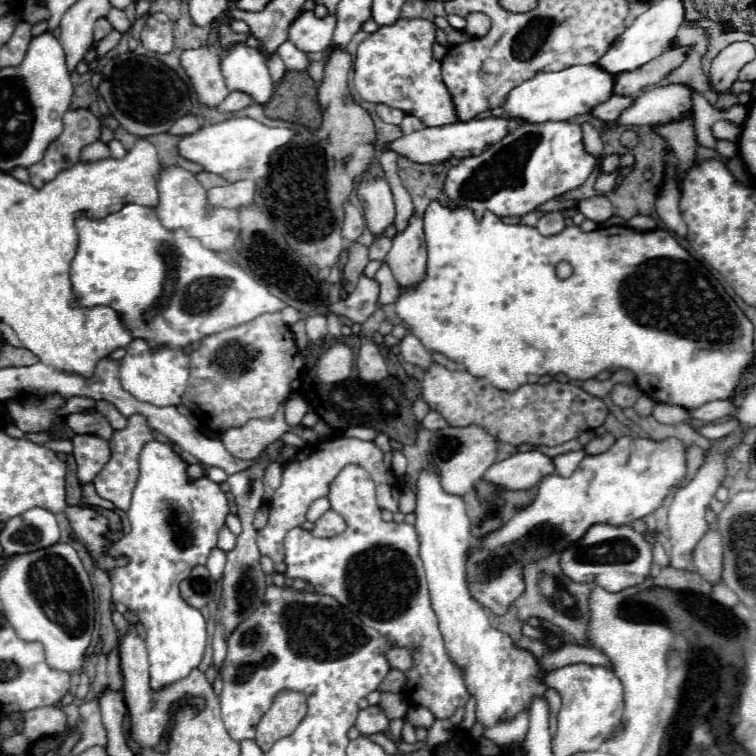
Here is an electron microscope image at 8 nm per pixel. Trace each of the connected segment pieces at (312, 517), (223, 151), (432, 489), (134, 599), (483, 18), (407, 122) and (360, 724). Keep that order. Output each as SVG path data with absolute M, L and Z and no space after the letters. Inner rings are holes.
M318 498L318 500L314 500L314 502L310 504L310 508L308 508L308 514L306 514L308 522L316 522L326 510L330 510L330 504L328 504L326 498Z
M228 118L218 124L200 128L194 134L186 134L178 142L178 154L186 160L200 164L206 172L220 174L222 178L236 180L258 180L268 174L270 156L292 140L294 132L288 128L270 128L252 118Z
M424 468L416 480L416 532L420 538L420 558L424 562L432 608L438 616L440 632L452 660L464 668L464 680L476 698L476 718L482 726L496 726L512 720L520 710L530 708L534 696L542 696L546 686L538 680L536 658L518 648L508 634L494 630L486 610L470 596L466 580L466 556L470 552L470 520L462 496L442 490L432 468Z
M158 440L148 442L140 452L140 478L134 488L132 506L126 512L130 522L130 534L116 540L110 546L110 556L126 556L130 562L126 568L114 568L110 572L112 580L112 602L124 604L130 612L138 614L144 630L146 630L146 646L150 660L150 688L162 690L168 684L174 684L186 678L198 664L202 662L206 648L206 620L200 610L188 606L180 592L178 584L186 578L186 548L200 548L200 532L220 532L230 514L226 494L220 486L206 476L190 482L186 474L188 464L178 458L178 454L170 448L170 444L162 444Z
M472 12L466 16L466 28L464 32L468 36L486 36L490 30L490 18L482 12Z
M406 114L404 120L402 120L402 124L400 124L400 128L402 128L404 134L410 134L410 132L416 132L416 130L422 130L424 124L422 124L420 118L416 118L412 114Z
M368 706L364 710L360 710L358 720L356 720L356 728L360 730L360 734L370 736L370 734L382 734L388 730L390 720L386 718L386 714L382 712L380 706Z

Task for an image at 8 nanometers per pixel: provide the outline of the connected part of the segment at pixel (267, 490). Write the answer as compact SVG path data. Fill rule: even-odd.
M274 462L274 464L268 466L266 476L264 476L264 500L266 500L266 502L270 500L270 496L272 496L274 490L278 488L280 480L282 480L282 468Z

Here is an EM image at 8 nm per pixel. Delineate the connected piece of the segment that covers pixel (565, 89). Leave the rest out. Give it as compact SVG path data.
M588 64L572 66L560 72L538 72L534 78L516 86L504 100L504 116L510 120L526 122L548 122L548 120L572 120L578 114L590 112L596 104L606 102L612 96L614 76L606 70Z

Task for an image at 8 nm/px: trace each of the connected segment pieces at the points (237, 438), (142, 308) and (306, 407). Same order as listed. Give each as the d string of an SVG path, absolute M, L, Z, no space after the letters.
M276 412L272 420L250 420L244 426L228 428L222 432L220 440L232 456L260 456L270 442L278 440L288 430L292 428L284 422L282 412Z
M126 204L120 212L110 214L102 220L88 220L82 216L78 218L76 228L80 244L70 268L70 278L74 292L80 296L78 304L86 308L114 308L126 320L132 336L148 340L154 348L184 348L192 342L202 340L204 336L246 324L266 312L280 312L288 306L264 284L246 274L236 258L206 250L196 238L188 236L184 230L166 230L152 208Z
M302 396L290 398L284 408L286 408L286 410L284 410L284 418L286 418L286 422L288 422L290 426L298 426L300 420L304 418L304 414L310 412L310 404L308 404Z

